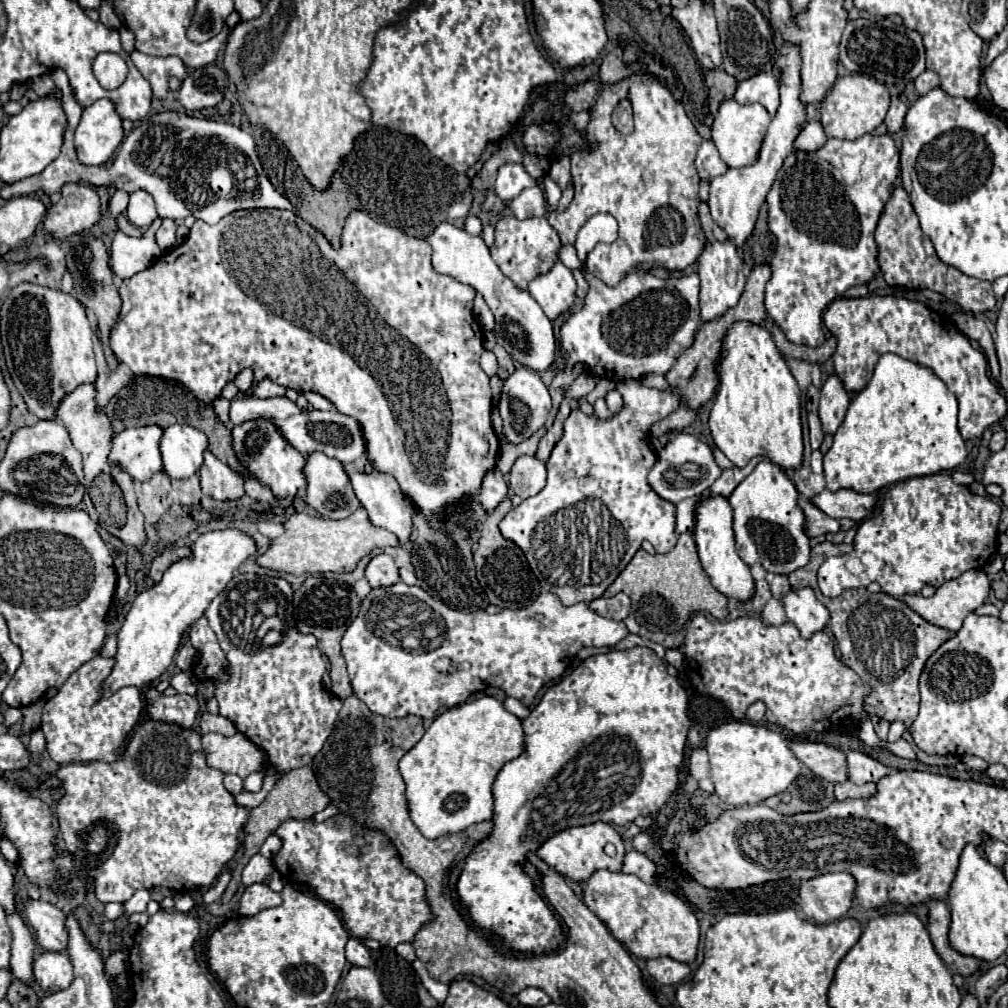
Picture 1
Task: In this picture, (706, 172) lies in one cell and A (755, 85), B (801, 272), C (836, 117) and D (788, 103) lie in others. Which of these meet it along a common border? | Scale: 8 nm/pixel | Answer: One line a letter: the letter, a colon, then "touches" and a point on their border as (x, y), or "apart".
A: apart
B: apart
C: apart
D: touches (719, 175)

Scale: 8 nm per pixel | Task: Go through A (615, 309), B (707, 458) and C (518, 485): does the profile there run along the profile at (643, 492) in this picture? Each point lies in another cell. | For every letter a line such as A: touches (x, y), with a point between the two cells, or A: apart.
A: touches (628, 378)
B: touches (653, 488)
C: touches (543, 487)

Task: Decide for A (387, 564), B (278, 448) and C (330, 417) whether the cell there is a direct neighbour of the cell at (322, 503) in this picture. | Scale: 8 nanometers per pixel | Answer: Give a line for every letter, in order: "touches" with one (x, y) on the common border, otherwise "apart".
A: apart
B: touches (303, 473)
C: touches (326, 455)

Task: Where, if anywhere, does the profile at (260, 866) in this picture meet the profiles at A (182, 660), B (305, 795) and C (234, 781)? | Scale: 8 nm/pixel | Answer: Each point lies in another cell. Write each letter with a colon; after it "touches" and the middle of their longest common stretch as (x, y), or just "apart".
A: apart
B: touches (245, 866)
C: apart

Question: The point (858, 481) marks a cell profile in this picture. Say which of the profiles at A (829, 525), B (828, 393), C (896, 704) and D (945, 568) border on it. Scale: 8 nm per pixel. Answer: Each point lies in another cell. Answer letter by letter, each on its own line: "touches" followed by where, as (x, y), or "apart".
A: apart
B: touches (844, 416)
C: apart
D: touches (919, 476)

